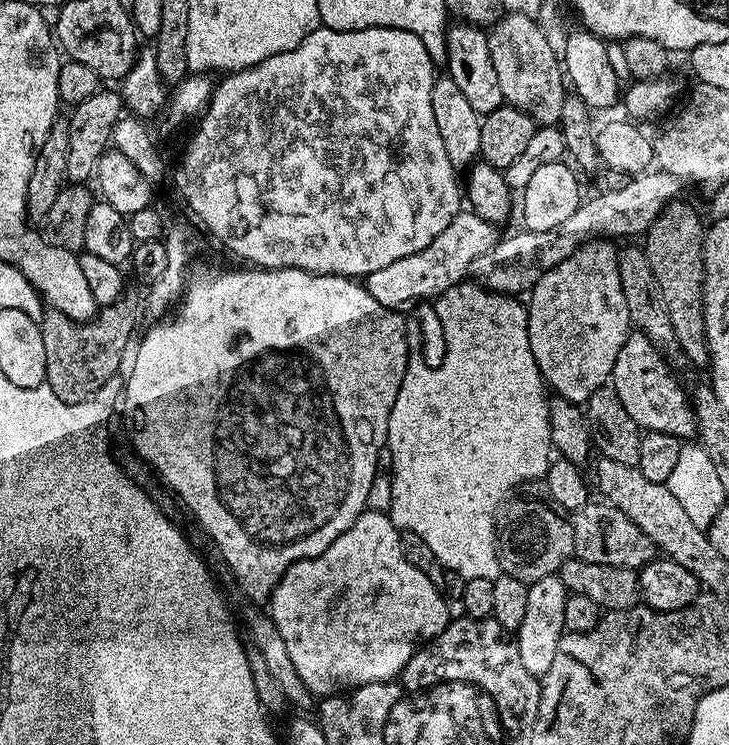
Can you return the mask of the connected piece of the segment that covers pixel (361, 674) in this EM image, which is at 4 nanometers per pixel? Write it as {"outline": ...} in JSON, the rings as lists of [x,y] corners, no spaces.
{"outline":[[[365,510],[341,536],[334,538],[334,542],[330,542],[330,546],[326,546],[324,553],[312,560],[299,560],[297,564],[292,564],[284,571],[284,577],[277,582],[270,597],[270,603],[272,603],[270,615],[278,626],[278,634],[282,634],[282,638],[286,642],[286,651],[289,652],[290,659],[294,661],[294,670],[298,670],[298,678],[302,678],[302,682],[306,682],[313,697],[335,696],[374,682],[395,680],[406,666],[406,662],[410,662],[410,658],[415,654],[417,648],[427,644],[438,634],[442,634],[442,630],[446,630],[450,619],[449,601],[438,585],[430,582],[430,578],[426,578],[426,574],[422,574],[422,570],[418,570],[418,566],[410,566],[410,562],[406,562],[406,554],[402,554],[400,533],[400,529],[394,526],[388,512]]]}

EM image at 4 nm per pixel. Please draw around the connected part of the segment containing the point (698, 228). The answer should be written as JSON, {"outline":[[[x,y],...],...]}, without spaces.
{"outline":[[[681,202],[668,203],[660,212],[660,216],[647,230],[646,239],[642,244],[648,255],[650,270],[654,270],[654,278],[658,278],[658,286],[666,298],[666,311],[670,313],[670,322],[674,326],[674,338],[678,342],[682,356],[692,364],[707,369],[708,339],[706,338],[706,318],[704,317],[704,238],[706,224],[700,221],[700,216],[688,204]]]}

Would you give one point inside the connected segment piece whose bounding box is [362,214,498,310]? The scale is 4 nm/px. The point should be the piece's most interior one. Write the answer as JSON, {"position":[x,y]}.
{"position":[422,277]}

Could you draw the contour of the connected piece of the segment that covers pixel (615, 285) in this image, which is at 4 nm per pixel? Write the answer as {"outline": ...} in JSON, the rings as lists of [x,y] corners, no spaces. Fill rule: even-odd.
{"outline":[[[599,238],[589,243],[581,245],[576,252],[570,254],[568,258],[561,262],[560,265],[554,266],[549,272],[542,274],[533,285],[530,295],[526,300],[528,310],[528,337],[530,338],[530,350],[534,354],[534,362],[540,367],[540,374],[544,377],[544,383],[549,389],[556,391],[555,395],[562,400],[568,400],[571,404],[577,406],[587,405],[588,400],[594,394],[594,390],[605,387],[612,379],[614,362],[618,358],[618,350],[628,341],[630,335],[630,321],[628,311],[626,310],[626,294],[622,294],[622,282],[618,278],[618,248],[615,243],[607,239]]]}

